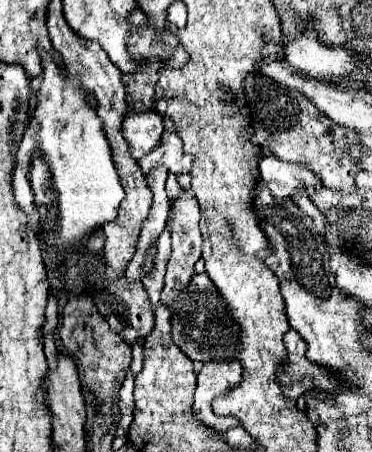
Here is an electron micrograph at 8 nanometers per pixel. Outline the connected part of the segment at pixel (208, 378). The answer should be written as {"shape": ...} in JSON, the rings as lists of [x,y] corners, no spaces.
{"shape":[[[225,361],[225,363],[205,363],[201,373],[197,375],[197,389],[195,389],[195,403],[193,413],[209,427],[217,431],[227,431],[239,427],[241,421],[237,417],[219,417],[213,413],[213,399],[219,393],[233,391],[235,385],[243,377],[243,367],[239,361]]]}

